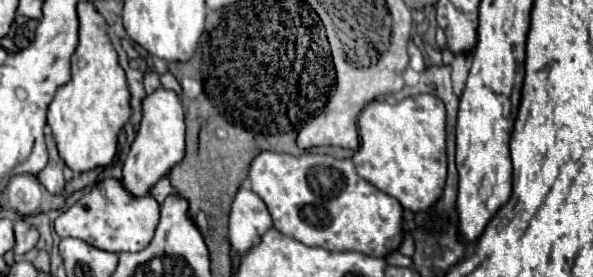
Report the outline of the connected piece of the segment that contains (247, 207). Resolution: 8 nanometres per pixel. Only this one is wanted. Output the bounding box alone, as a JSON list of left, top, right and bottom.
[229,187,271,255]

